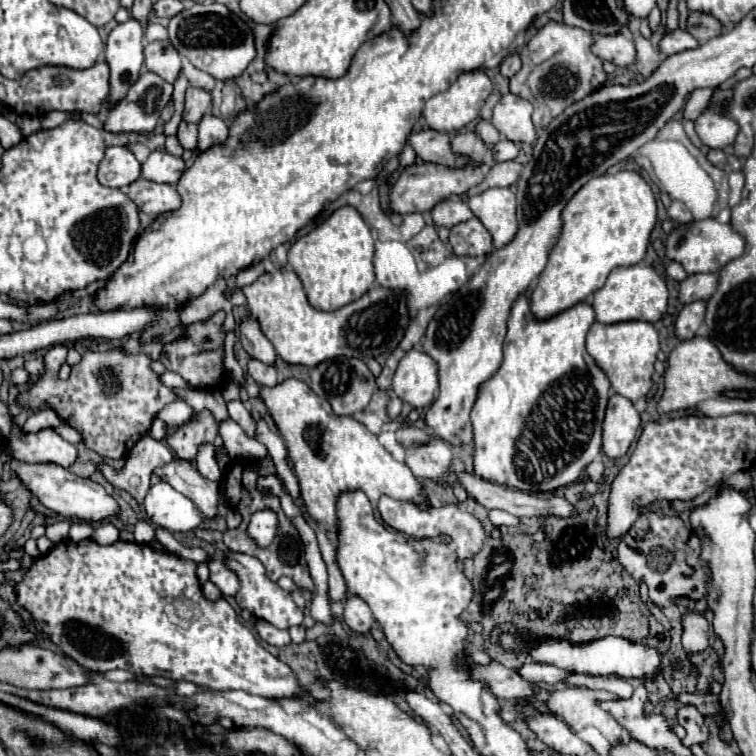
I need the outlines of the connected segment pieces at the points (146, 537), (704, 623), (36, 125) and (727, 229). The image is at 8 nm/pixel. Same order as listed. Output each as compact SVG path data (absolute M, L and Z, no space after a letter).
M139 519L137 525L135 525L135 529L133 529L133 535L135 535L135 541L137 541L139 545L145 545L145 543L149 543L149 541L155 537L155 529L153 529L153 525L149 525L147 521Z
M688 612L681 617L683 647L687 653L699 653L709 645L709 623L704 614Z
M21 115L21 117L17 117L17 125L19 125L19 129L21 129L21 133L23 133L25 137L27 137L29 133L35 133L35 131L41 129L41 123L39 123L37 117L25 117L25 115Z
M713 217L675 227L665 243L667 257L679 261L687 273L717 273L725 263L739 257L743 253L743 247L745 239L737 231L733 231L731 225L719 223Z

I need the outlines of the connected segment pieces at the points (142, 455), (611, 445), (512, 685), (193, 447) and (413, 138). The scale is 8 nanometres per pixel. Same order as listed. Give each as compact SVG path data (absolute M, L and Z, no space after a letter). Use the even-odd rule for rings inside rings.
M145 435L135 443L131 453L127 455L123 469L101 465L101 471L115 489L123 489L131 493L137 501L143 501L151 487L151 473L173 459L175 457L165 443Z
M613 393L609 397L605 421L603 421L603 453L611 459L623 457L633 443L641 417L627 397Z
M491 661L489 665L473 665L471 667L473 677L487 683L489 689L499 697L499 699L517 699L517 697L533 697L535 695L535 685L523 679L517 671L503 667L497 661Z
M209 411L197 413L193 421L179 427L179 431L167 437L167 445L177 453L179 459L195 461L197 449L205 443L213 443L217 437L217 421Z
M423 129L423 131L413 131L407 141L419 159L431 161L431 163L441 163L449 167L463 167L467 165L465 157L453 155L449 147L449 133L439 133L433 129Z

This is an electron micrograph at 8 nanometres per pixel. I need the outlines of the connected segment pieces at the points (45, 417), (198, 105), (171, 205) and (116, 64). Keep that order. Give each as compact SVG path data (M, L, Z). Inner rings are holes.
M39 409L37 413L33 413L25 425L23 425L23 431L25 433L37 433L41 429L47 429L47 427L57 427L61 423L61 419L57 417L57 413L53 409Z
M187 87L185 93L185 111L183 119L189 123L199 123L201 117L209 111L211 107L211 93L201 89L201 87Z
M139 177L135 183L131 183L127 195L143 213L155 217L181 207L181 195L173 185L159 185L145 177Z
M129 19L127 23L119 23L109 33L105 61L109 63L109 69L111 69L111 95L109 95L109 99L113 99L113 101L123 99L127 89L139 77L139 71L141 71L141 65L143 65L143 43L141 43L141 39L143 39L143 31L141 31L139 21L135 21L135 19Z

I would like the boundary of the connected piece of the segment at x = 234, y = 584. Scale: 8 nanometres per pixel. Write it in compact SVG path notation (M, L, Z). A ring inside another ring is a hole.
M217 549L213 553L213 557L209 559L209 571L211 571L211 583L215 583L219 587L219 591L223 593L223 597L227 595L235 595L239 589L239 579L237 573L233 573L233 569L229 569L225 565L227 561L227 553Z

